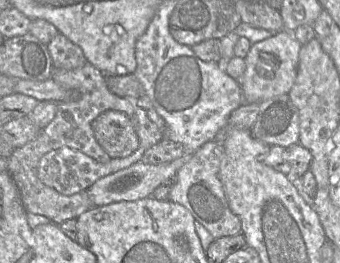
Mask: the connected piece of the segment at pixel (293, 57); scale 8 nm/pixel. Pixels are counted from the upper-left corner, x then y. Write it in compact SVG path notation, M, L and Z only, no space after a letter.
M286 29L252 44L244 58L245 71L239 79L243 103L260 103L269 98L289 93L297 77L301 47L302 44L293 33Z

